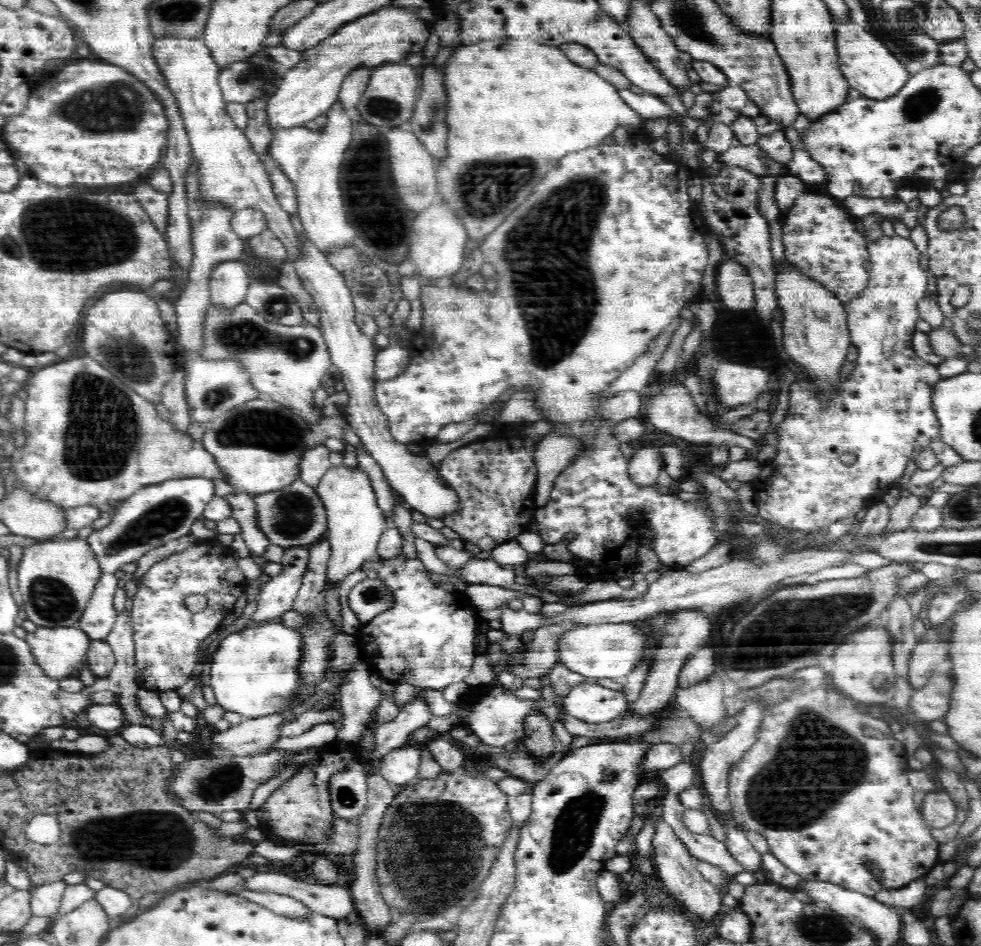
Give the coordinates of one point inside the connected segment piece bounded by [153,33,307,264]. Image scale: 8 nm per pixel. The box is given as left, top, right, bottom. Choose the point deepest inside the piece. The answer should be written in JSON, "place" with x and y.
{"place":[233,171]}

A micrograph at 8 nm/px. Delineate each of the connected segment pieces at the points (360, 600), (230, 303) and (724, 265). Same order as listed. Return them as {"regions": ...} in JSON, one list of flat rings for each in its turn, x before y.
{"regions":[[[362,578,356,582,348,594,348,608,361,624,366,624,387,612,394,604,394,590,390,585,377,578]],[[240,261,220,264,220,267,212,274,209,284,210,306,228,310,228,308,245,304,250,283]],[[737,260,721,262,715,272,718,290,715,298,733,311,748,311,755,308,753,284,748,270]]]}

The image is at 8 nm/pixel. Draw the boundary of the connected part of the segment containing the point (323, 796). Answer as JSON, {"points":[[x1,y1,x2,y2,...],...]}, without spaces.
{"points":[[336,738,322,746,316,758,308,758,300,764,292,776,280,782,262,802,260,812,260,834,278,846,318,846,336,834,336,813,332,808,330,782,332,776,356,767,353,745]]}

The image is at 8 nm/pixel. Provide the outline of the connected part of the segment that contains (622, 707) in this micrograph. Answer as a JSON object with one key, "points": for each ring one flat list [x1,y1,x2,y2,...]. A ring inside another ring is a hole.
{"points":[[594,681,573,687,562,702,568,715,592,723,625,716,629,706,622,691,604,688]]}

